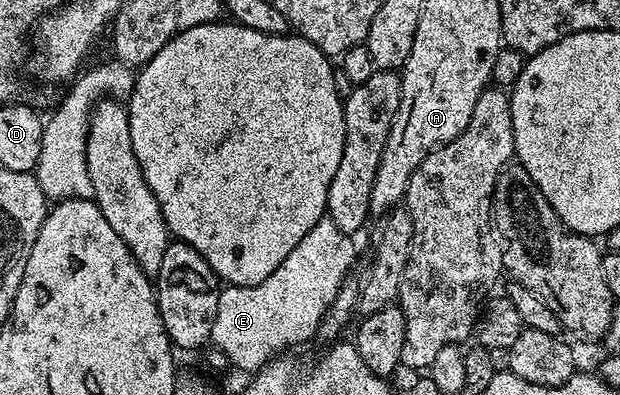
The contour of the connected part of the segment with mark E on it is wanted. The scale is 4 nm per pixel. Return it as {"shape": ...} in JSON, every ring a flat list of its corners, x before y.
{"shape":[[323,218,303,234,303,239,287,258,271,274,271,278,263,278,259,286,244,288,243,286,222,287,219,294,219,310,215,314,215,326,211,344,216,351,221,352,229,360,230,365,235,369,242,368,248,374,256,374,260,368,264,368,270,360,276,360,288,348,296,344,305,344,309,339,317,336,317,328,321,325,326,310,331,306,341,289,341,285,350,279,349,270,353,266,353,259,357,256,357,248,354,237,343,234,335,222]]}

